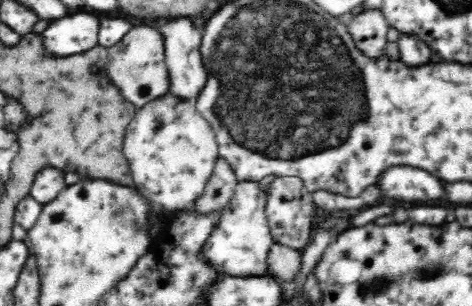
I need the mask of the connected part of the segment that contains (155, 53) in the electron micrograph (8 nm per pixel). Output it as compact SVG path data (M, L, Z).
M133 26L122 36L122 40L108 47L106 72L110 74L110 81L136 108L144 108L144 104L170 93L170 73L166 67L165 52L166 41L155 26Z

